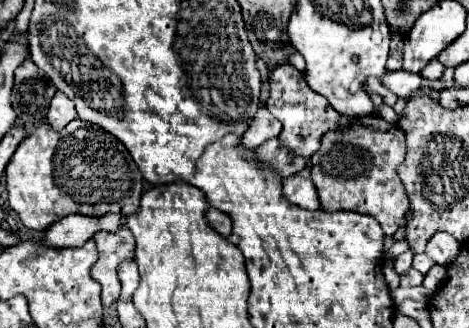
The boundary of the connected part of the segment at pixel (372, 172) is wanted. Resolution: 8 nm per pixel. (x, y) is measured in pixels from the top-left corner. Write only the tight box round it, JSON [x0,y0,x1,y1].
[312,118,408,236]

